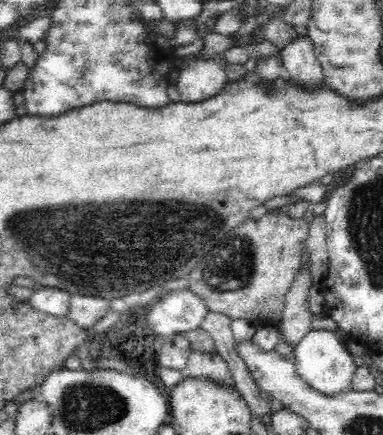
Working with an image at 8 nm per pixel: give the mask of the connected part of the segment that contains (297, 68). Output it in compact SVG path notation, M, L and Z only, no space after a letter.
M297 33L297 37L291 39L280 53L282 65L292 83L311 89L324 83L321 64L316 58L312 39L307 33Z

